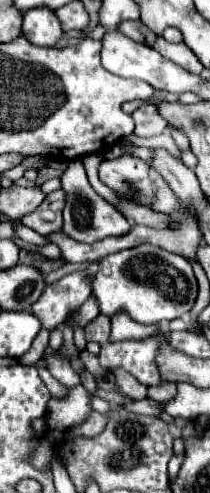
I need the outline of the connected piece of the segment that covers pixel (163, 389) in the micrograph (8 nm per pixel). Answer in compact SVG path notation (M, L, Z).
M162 384L162 386L148 388L148 398L150 400L156 400L160 404L166 402L166 400L170 400L174 394L176 394L176 386L174 384Z

